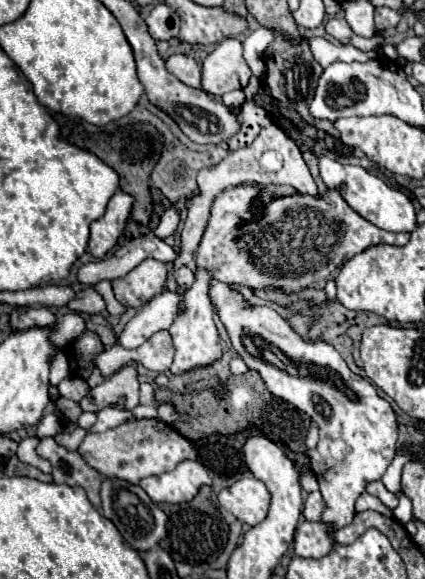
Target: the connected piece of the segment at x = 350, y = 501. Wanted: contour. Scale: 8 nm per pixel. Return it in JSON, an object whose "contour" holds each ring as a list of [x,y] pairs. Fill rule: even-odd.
{"contour":[[[216,282],[210,284],[210,300],[216,306],[216,312],[220,314],[220,320],[224,322],[230,342],[238,356],[246,362],[250,370],[256,370],[270,394],[276,398],[282,398],[284,402],[296,406],[298,410],[306,412],[320,428],[320,442],[316,448],[306,450],[306,456],[310,458],[310,468],[320,484],[320,492],[326,500],[326,512],[322,514],[322,522],[328,522],[332,530],[338,530],[342,526],[348,526],[354,518],[354,502],[356,498],[366,490],[368,484],[382,478],[388,464],[396,456],[396,438],[398,438],[398,424],[396,414],[392,406],[378,396],[376,388],[364,380],[362,376],[354,374],[342,356],[336,352],[336,348],[324,340],[308,340],[292,330],[292,326],[272,308],[268,306],[246,306],[242,294],[234,292],[232,286]],[[260,340],[268,346],[268,350],[258,350],[254,342]]]}

